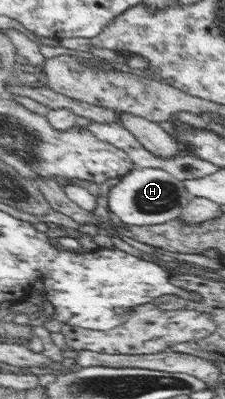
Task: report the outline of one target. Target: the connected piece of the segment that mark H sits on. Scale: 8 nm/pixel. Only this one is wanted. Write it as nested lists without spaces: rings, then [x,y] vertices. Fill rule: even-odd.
[[[135,168],[121,177],[119,184],[110,188],[108,205],[110,212],[119,216],[124,224],[153,226],[178,218],[193,197],[181,180],[163,169]]]

